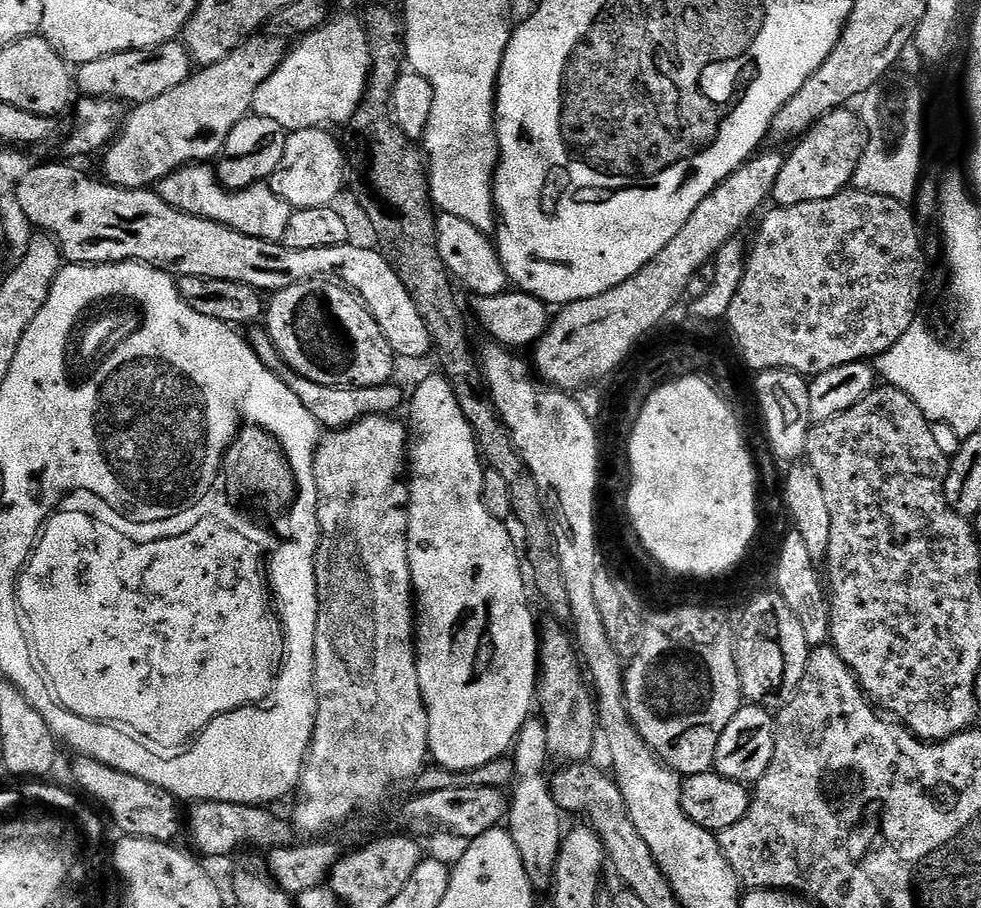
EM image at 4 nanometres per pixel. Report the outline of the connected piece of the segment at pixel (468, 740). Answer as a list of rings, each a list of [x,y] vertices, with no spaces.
[[[443,375],[428,376],[412,392],[412,428],[410,424],[410,447],[406,453],[406,483],[408,486],[408,561],[412,575],[414,593],[414,636],[416,639],[418,686],[427,687],[430,681],[430,692],[425,695],[428,712],[428,751],[431,759],[441,768],[452,773],[468,774],[482,768],[492,760],[503,757],[513,747],[516,736],[524,721],[529,719],[534,701],[538,696],[538,628],[532,617],[532,608],[528,605],[530,588],[526,583],[526,572],[522,567],[522,556],[516,553],[516,544],[507,532],[505,521],[491,516],[483,501],[485,465],[482,463],[480,450],[476,446],[470,422],[458,406],[458,398]]]

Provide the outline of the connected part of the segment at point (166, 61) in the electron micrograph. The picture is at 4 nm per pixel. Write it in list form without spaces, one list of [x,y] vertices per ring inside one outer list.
[[[169,42],[148,51],[119,52],[117,56],[107,56],[98,62],[90,62],[75,73],[74,80],[76,84],[84,80],[84,87],[80,92],[88,88],[85,97],[90,98],[93,92],[112,92],[110,100],[129,100],[130,105],[137,106],[150,103],[167,91],[182,86],[193,72],[194,61],[189,56],[187,47],[180,42]]]

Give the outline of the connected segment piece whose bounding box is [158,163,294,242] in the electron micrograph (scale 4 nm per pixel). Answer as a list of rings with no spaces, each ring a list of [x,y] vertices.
[[[207,163],[186,164],[170,173],[159,182],[158,194],[170,207],[186,213],[187,216],[197,216],[244,236],[269,242],[283,241],[286,226],[290,226],[294,211],[291,205],[264,182],[239,190],[229,190],[220,183],[217,169]]]

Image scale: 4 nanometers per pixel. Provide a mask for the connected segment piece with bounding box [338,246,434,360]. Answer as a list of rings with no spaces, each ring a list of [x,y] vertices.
[[[344,246],[339,249],[341,276],[339,279],[349,289],[358,293],[397,357],[409,356],[410,359],[416,360],[427,352],[429,355],[434,348],[432,336],[426,330],[426,322],[422,322],[422,314],[418,314],[418,306],[414,306],[414,298],[406,290],[406,286],[402,286],[393,261],[389,257],[387,260],[380,252],[352,247]]]

